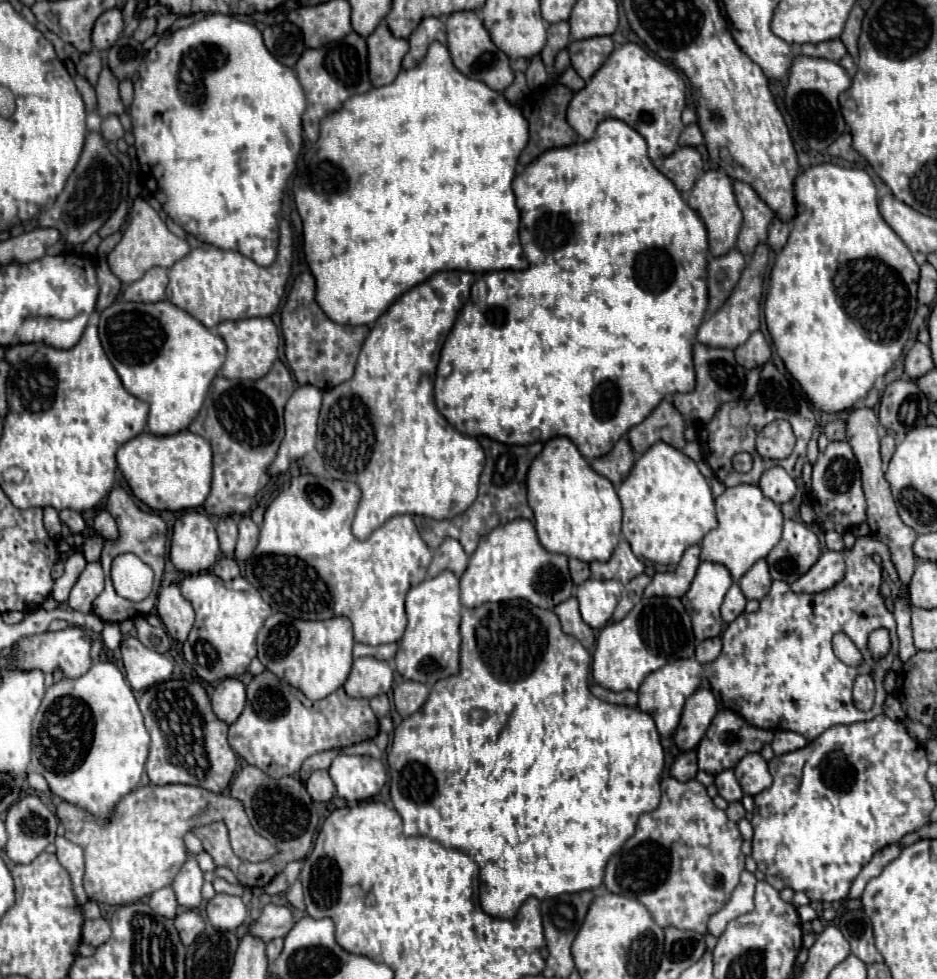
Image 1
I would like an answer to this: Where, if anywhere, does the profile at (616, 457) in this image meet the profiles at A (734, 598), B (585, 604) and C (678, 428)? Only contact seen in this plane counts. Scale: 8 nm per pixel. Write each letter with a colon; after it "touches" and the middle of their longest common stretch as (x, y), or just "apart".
A: apart
B: apart
C: touches (630, 446)

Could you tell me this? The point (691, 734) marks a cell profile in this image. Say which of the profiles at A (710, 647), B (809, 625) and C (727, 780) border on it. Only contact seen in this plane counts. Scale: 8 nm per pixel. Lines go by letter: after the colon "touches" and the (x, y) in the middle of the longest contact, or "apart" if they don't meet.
A: apart
B: touches (712, 690)
C: apart

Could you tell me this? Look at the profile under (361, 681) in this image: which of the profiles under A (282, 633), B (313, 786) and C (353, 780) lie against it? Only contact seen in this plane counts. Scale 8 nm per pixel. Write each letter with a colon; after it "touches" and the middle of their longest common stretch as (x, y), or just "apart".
A: touches (349, 671)
B: apart
C: apart

